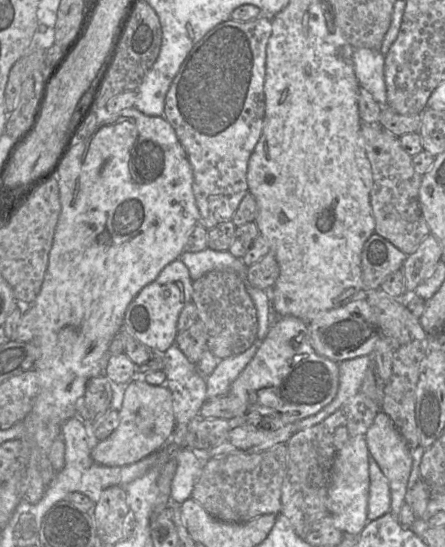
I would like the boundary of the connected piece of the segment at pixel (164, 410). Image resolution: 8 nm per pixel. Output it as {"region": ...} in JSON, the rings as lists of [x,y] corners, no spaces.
{"region":[[[135,377],[123,386],[123,400],[119,424],[106,439],[99,441],[91,451],[92,459],[100,465],[117,467],[136,463],[163,448],[175,428],[172,393],[165,385],[151,385],[143,377]]]}

